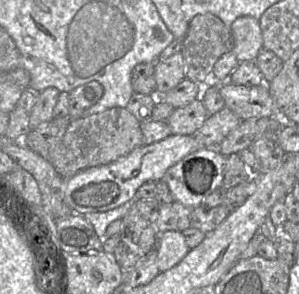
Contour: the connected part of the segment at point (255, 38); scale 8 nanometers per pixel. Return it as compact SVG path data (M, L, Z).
M241 16L231 25L232 52L239 62L254 62L263 48L260 22L250 16Z

